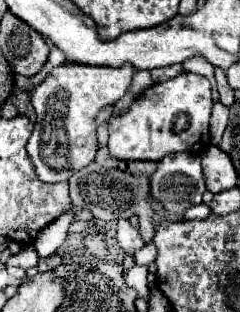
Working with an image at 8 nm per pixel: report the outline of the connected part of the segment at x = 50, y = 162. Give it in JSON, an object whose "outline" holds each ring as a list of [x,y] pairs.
{"outline":[[[62,63],[54,67],[46,79],[30,91],[30,103],[36,111],[36,125],[26,151],[36,167],[38,177],[44,183],[68,181],[70,175],[86,167],[96,157],[96,113],[114,101],[118,101],[132,79],[134,67],[130,63],[122,67],[90,67],[80,63]]]}

